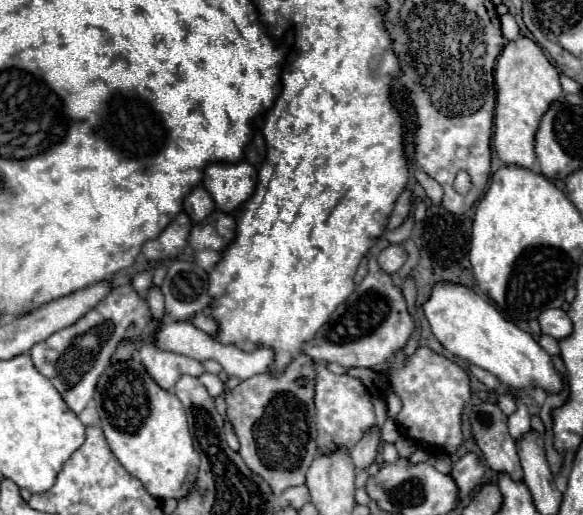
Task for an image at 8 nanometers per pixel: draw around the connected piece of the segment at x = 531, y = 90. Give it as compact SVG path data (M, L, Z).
M518 37L508 41L496 61L494 69L496 83L496 111L494 111L494 139L492 145L496 155L506 165L534 167L534 133L538 129L540 117L544 109L556 97L562 95L562 87L558 81L558 69L546 59L544 51L528 37Z

